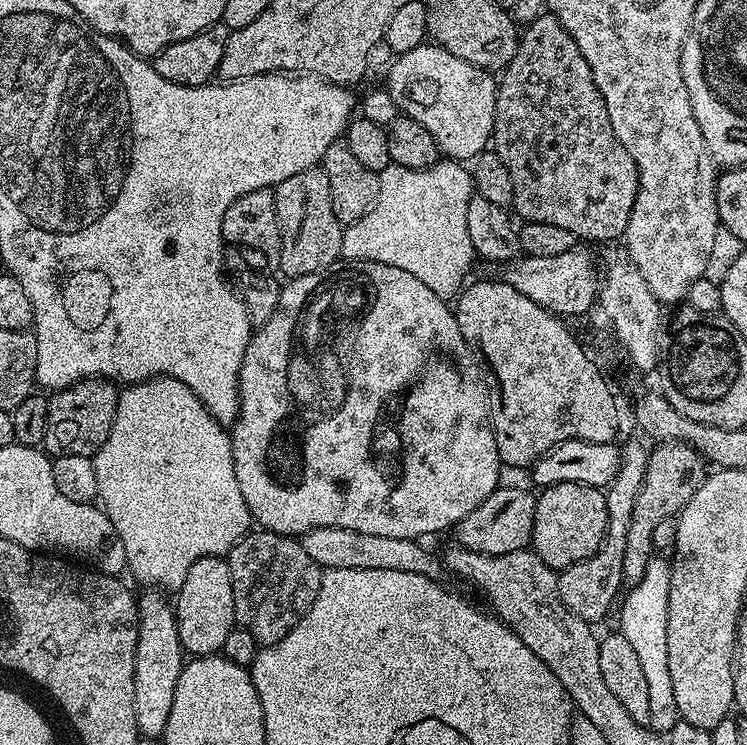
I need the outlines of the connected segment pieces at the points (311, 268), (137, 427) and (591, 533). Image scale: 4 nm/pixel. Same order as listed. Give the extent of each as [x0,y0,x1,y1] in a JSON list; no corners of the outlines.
[[276,167,345,277],[94,376,253,594],[531,480,608,570]]

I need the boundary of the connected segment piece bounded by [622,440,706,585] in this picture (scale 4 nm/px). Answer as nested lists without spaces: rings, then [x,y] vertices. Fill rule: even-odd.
[[[665,440],[657,443],[648,453],[646,478],[638,498],[634,502],[634,514],[630,518],[630,530],[626,530],[626,550],[622,558],[622,574],[629,585],[638,582],[646,574],[646,566],[652,561],[654,549],[654,526],[667,516],[675,517],[694,498],[698,486],[702,486],[706,475],[706,461],[700,453],[678,440]]]

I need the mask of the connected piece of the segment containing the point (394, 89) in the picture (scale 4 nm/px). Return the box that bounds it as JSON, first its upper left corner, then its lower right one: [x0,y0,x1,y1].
[386,42,498,162]

